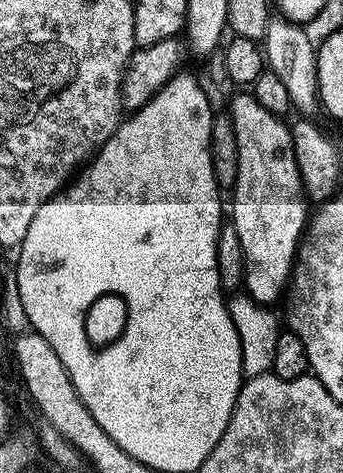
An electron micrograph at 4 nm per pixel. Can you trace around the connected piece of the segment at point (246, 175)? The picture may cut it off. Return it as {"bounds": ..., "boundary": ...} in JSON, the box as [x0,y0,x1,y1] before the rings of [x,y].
{"bounds":[227,91,311,307],"boundary":[[[237,91],[229,101],[227,114],[233,122],[235,140],[238,143],[238,175],[231,190],[233,196],[231,223],[239,235],[239,243],[243,243],[245,256],[243,289],[258,304],[269,307],[273,305],[272,301],[282,300],[283,290],[293,275],[293,261],[297,258],[297,248],[311,216],[311,205],[299,175],[290,126],[284,125],[281,122],[284,120],[278,114],[267,111],[267,107],[256,101],[249,91]]]}

